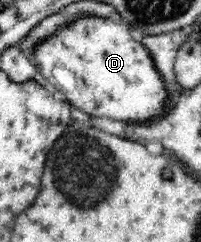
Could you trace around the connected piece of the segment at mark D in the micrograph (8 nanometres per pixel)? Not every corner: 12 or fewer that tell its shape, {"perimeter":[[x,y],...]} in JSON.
{"perimeter":[[83,17],[39,45],[43,83],[92,116],[159,122],[174,93],[142,41]]}

